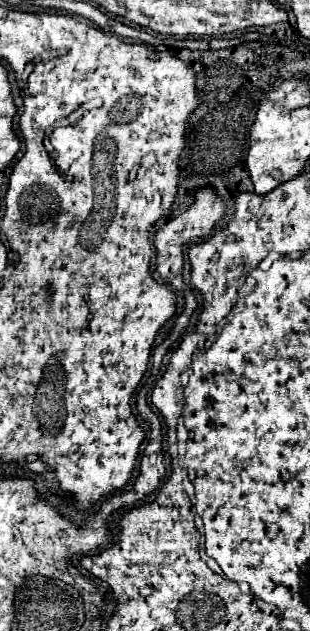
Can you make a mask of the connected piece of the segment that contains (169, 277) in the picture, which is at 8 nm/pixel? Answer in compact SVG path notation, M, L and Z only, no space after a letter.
M200 188L196 192L196 202L178 218L172 218L170 222L166 222L154 236L154 244L158 250L158 258L156 258L156 272L160 274L160 278L170 284L172 288L186 288L186 284L182 282L182 266L184 266L184 244L204 238L212 232L212 228L216 228L216 224L222 220L224 212L226 212L226 204L224 200L212 190L212 188Z

